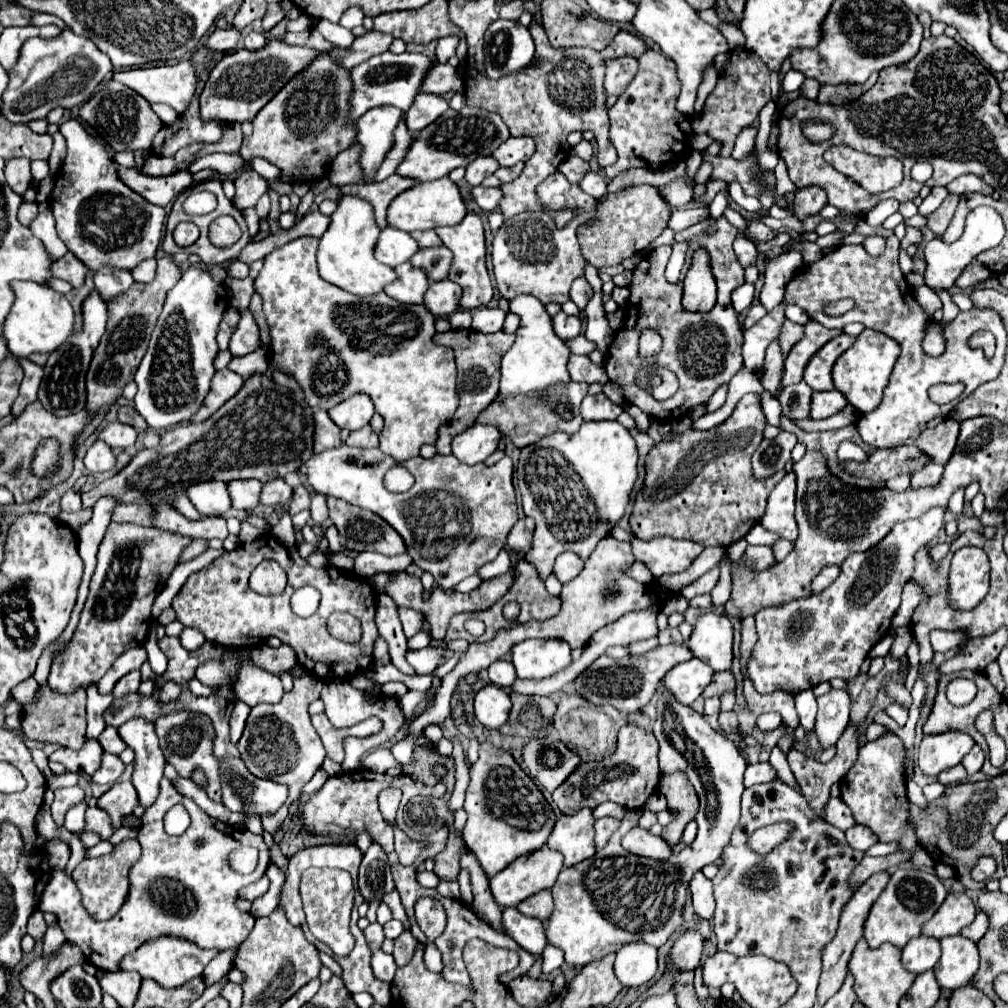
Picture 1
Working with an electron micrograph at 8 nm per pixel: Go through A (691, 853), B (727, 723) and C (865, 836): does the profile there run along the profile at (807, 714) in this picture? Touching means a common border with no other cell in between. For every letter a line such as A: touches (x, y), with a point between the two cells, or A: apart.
A: apart
B: apart
C: apart

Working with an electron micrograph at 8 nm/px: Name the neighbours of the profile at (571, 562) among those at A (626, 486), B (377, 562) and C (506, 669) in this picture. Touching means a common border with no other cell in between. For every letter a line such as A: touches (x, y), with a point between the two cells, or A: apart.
A: touches (566, 551)
B: apart
C: apart

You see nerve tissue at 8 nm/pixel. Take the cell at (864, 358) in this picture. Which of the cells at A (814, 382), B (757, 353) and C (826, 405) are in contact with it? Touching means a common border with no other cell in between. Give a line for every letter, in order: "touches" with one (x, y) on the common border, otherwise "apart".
A: touches (837, 358)
B: touches (893, 366)
C: touches (843, 394)

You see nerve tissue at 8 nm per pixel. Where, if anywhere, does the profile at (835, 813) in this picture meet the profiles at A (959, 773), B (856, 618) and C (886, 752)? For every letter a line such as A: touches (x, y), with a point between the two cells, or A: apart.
A: apart
B: apart
C: touches (849, 809)

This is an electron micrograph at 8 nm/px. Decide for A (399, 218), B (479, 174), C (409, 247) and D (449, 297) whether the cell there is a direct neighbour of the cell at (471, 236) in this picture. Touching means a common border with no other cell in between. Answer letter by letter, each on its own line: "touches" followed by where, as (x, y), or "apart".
A: touches (452, 225)
B: apart
C: apart
D: touches (461, 289)

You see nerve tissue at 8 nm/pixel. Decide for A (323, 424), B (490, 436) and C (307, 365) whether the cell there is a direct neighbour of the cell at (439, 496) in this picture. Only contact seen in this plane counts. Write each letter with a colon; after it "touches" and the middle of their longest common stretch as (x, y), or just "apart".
A: touches (328, 448)
B: touches (463, 462)
C: touches (386, 453)

